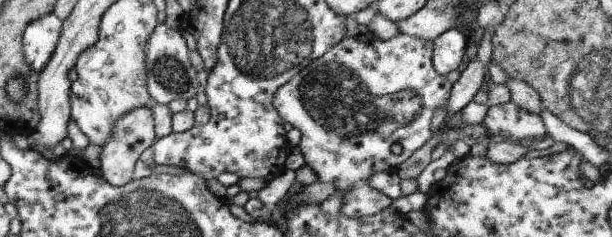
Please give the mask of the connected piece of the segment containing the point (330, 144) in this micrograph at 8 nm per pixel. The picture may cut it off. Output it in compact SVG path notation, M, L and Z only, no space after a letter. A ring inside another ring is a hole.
M398 33L394 38L390 40L368 40L368 42L362 42L356 38L350 36L344 36L337 44L334 44L325 54L322 54L319 58L312 60L311 64L304 66L297 74L294 74L287 84L284 84L275 93L272 107L276 110L276 113L280 116L283 123L292 125L293 128L300 131L300 143L297 147L304 157L304 166L307 166L316 175L316 178L320 183L329 183L334 189L343 193L342 206L340 206L339 214L344 217L351 218L363 218L373 216L383 209L386 209L391 204L391 199L384 196L380 192L373 190L368 186L368 179L371 173L376 172L389 172L394 171L396 168L404 162L411 154L423 146L433 136L433 132L430 131L430 120L434 110L442 107L446 104L449 93L451 92L450 82L441 79L439 75L433 70L431 57L433 54L433 42L426 41L420 38L415 38L411 35L404 35ZM393 144L398 144L402 150L398 154L392 154L390 147Z

